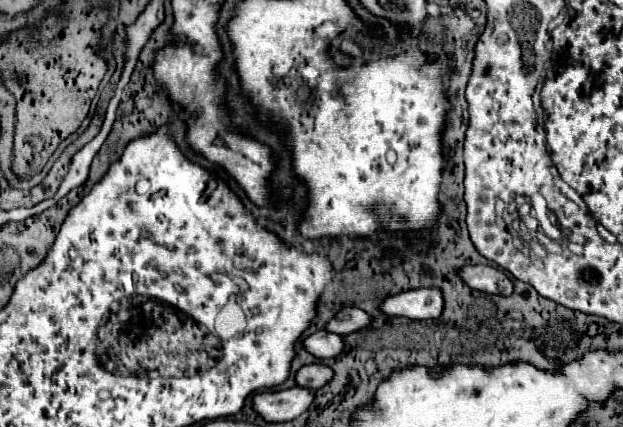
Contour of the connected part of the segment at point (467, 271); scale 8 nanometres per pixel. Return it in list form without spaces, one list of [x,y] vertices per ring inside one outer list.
[[[470,265],[462,269],[462,279],[476,291],[492,293],[492,295],[512,295],[514,283],[512,279],[490,265]]]

